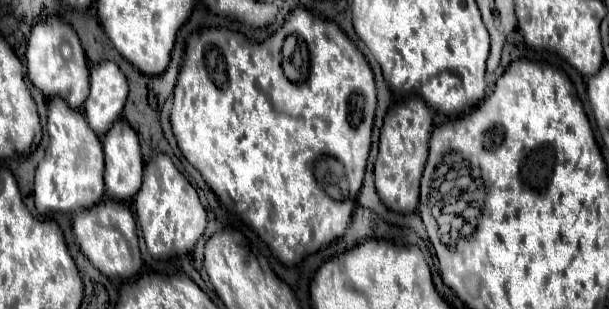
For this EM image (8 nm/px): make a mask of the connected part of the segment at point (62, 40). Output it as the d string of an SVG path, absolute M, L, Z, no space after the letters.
M48 16L44 20L38 20L32 26L28 42L26 42L26 64L28 64L30 82L46 98L60 96L74 110L78 110L84 104L84 100L88 98L90 72L88 72L84 50L80 46L76 32L72 30L72 26L62 22L58 16Z

